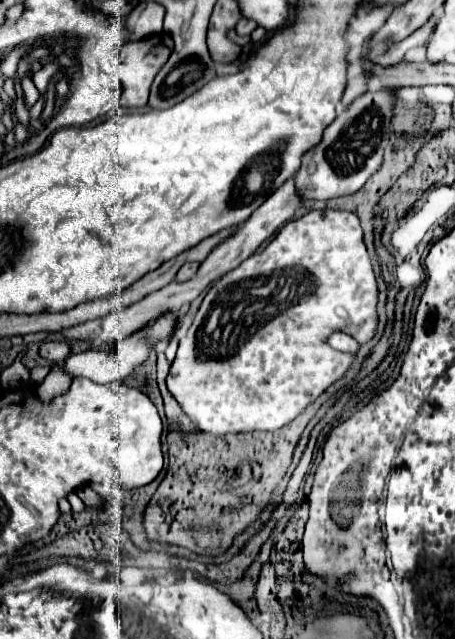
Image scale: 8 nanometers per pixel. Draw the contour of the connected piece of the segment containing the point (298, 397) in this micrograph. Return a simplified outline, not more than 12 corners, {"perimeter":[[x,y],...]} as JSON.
{"perimeter":[[351,211],[225,273],[167,389],[209,435],[277,431],[377,333]]}

